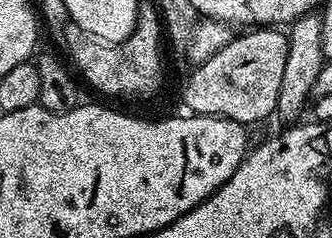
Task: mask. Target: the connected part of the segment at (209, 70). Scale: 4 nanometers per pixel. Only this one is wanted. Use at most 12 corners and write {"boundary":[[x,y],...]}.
{"boundary":[[259,26],[192,67],[196,116],[252,126],[277,109],[287,32]]}

